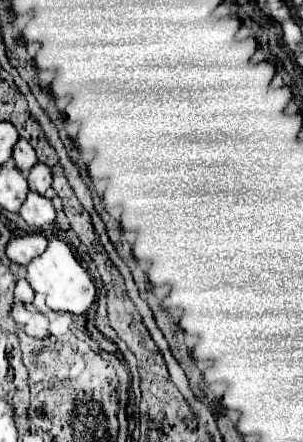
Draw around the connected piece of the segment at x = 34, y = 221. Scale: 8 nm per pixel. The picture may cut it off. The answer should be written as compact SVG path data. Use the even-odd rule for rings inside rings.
M29 191L25 203L21 205L19 215L31 227L43 227L43 225L49 225L51 221L55 221L53 203L45 195L39 195L39 193L33 193L33 191Z

